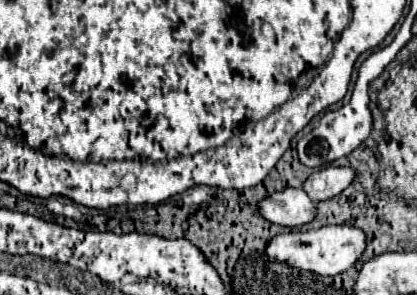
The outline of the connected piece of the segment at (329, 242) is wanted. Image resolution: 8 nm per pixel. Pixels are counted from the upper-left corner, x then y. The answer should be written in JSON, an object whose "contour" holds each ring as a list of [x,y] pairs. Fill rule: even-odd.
{"contour":[[[326,225],[312,231],[288,231],[272,237],[264,249],[270,261],[286,263],[294,269],[318,273],[318,275],[336,275],[342,271],[352,269],[358,261],[366,245],[366,237],[362,229],[348,227],[348,225]]]}

